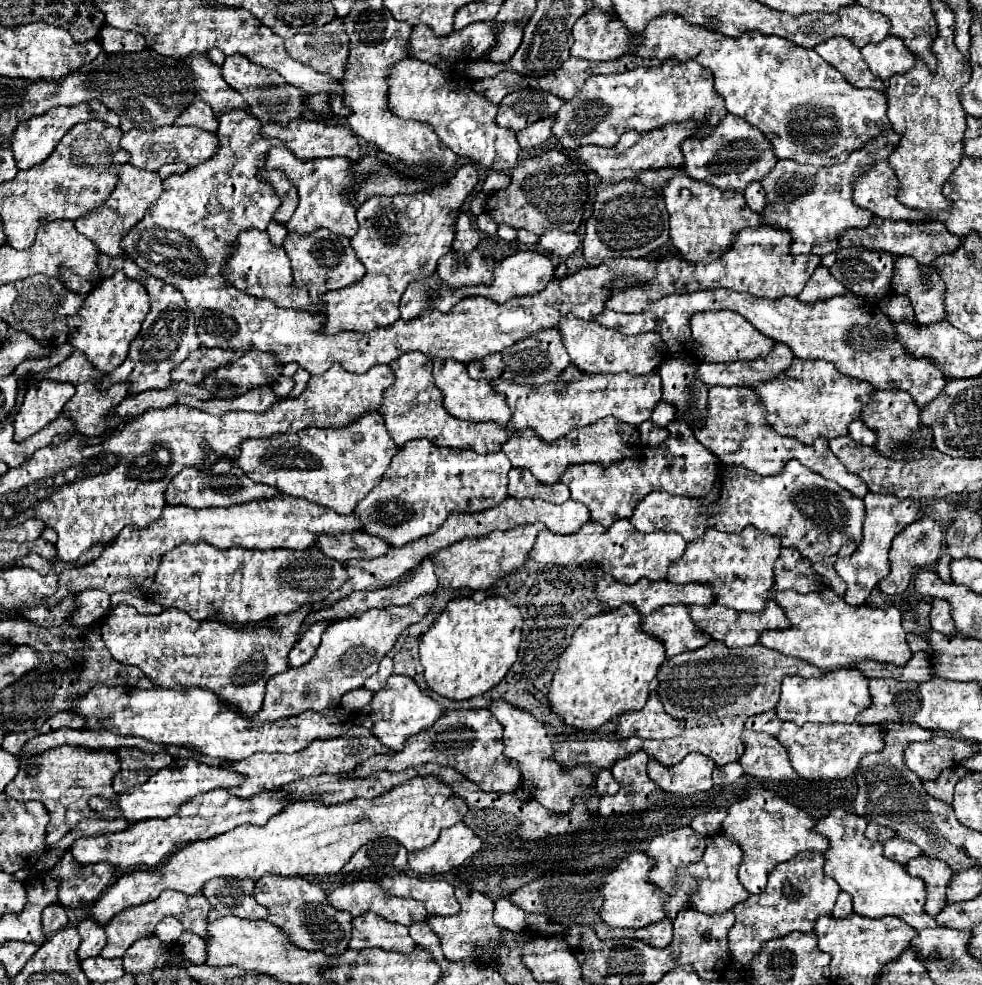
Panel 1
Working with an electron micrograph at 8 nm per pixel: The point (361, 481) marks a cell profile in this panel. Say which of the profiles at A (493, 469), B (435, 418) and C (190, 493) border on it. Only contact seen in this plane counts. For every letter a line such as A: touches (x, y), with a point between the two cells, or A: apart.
A: touches (366, 493)
B: touches (387, 430)
C: touches (255, 480)

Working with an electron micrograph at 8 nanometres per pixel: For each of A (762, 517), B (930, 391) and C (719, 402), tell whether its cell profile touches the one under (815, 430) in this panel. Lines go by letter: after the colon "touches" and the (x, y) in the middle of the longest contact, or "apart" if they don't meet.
A: apart
B: touches (838, 370)
C: touches (774, 427)

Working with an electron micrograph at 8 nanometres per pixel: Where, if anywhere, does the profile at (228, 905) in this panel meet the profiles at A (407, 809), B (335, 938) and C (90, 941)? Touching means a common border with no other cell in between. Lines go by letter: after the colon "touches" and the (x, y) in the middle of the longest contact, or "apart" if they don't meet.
A: touches (228, 877)
B: touches (259, 902)
C: apart

